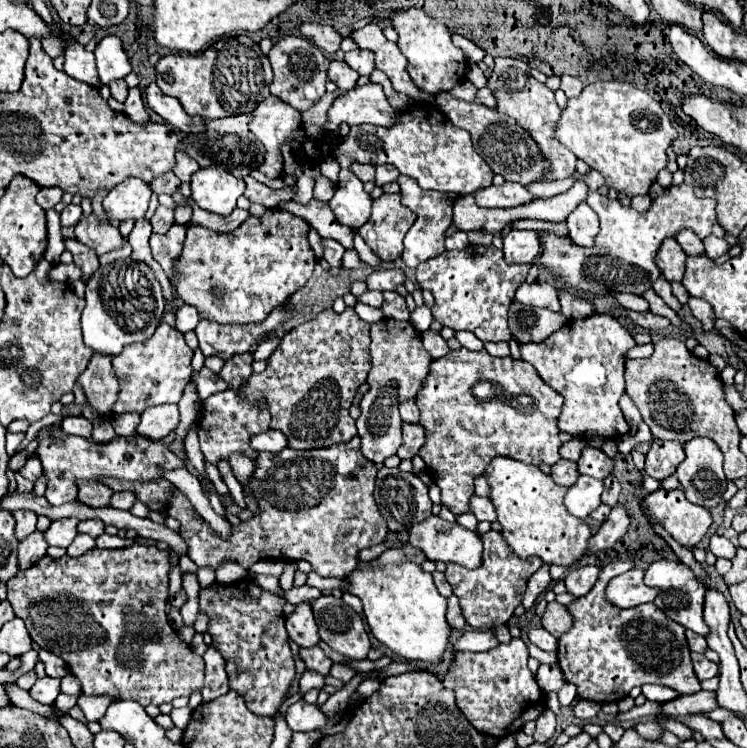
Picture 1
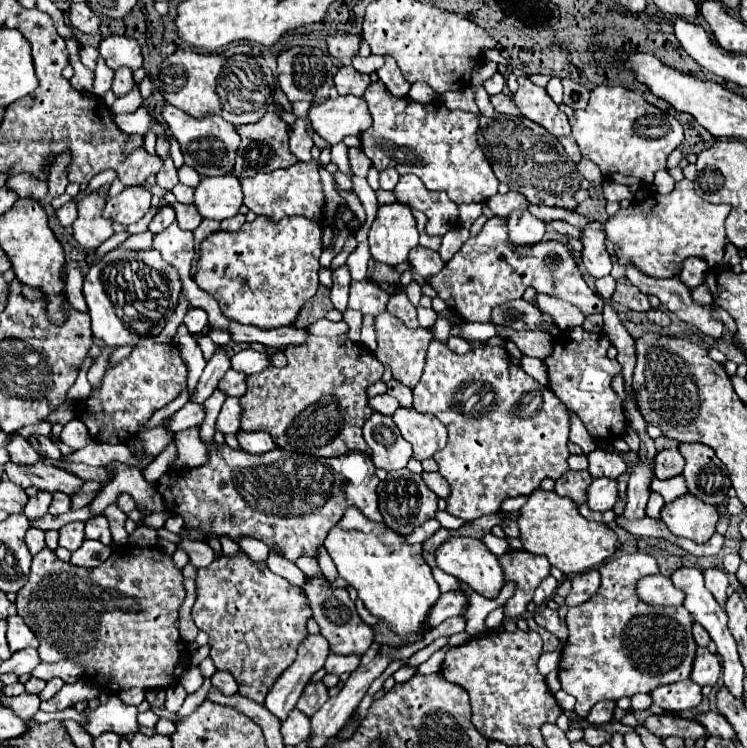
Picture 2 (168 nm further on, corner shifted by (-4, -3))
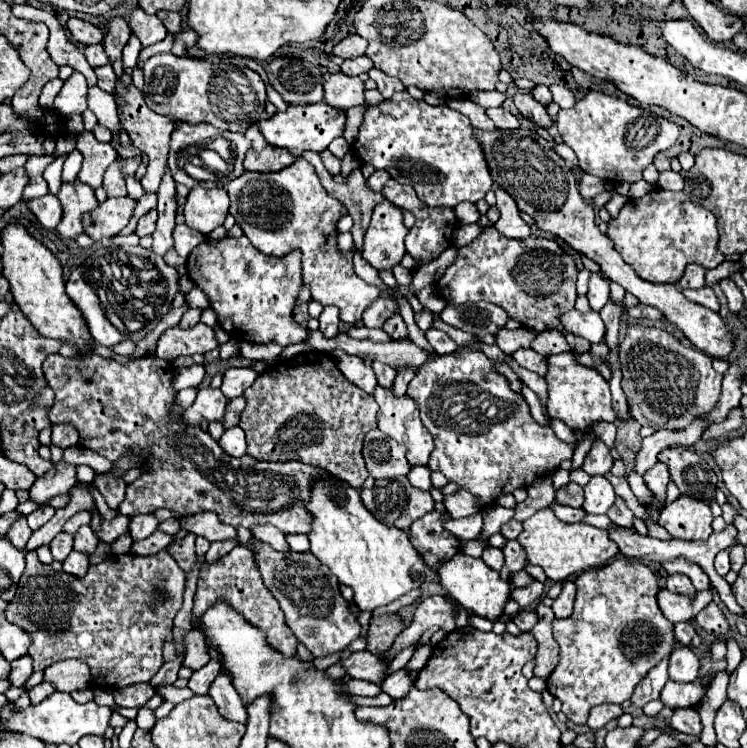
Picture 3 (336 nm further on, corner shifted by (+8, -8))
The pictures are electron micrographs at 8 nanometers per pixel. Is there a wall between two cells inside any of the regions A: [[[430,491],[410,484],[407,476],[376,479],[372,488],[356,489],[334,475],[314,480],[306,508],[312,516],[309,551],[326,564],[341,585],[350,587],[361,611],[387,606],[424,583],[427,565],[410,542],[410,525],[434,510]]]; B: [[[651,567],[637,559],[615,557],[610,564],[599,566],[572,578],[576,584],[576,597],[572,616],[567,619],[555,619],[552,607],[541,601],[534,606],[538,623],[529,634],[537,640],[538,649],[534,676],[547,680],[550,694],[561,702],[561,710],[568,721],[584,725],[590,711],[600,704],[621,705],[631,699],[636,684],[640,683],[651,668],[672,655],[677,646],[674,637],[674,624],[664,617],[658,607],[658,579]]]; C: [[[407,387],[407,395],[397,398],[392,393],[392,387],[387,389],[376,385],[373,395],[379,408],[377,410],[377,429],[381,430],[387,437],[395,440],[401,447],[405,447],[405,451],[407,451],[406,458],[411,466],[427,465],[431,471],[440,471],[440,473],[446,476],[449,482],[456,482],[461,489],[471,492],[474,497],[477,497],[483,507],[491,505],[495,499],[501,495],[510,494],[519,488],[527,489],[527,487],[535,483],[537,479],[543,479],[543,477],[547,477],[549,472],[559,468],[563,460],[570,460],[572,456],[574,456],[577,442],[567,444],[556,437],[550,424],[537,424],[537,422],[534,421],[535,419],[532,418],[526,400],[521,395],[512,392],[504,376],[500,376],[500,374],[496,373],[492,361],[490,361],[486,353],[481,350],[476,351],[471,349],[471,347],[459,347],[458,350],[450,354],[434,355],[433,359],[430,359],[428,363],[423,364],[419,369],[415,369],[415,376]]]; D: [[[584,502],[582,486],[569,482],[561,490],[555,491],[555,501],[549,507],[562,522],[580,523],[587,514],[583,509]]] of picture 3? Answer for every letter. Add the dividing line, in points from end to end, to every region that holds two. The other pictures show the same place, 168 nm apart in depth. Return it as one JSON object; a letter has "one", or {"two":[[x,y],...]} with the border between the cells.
{"A":{"two":[[361,489],[361,502],[371,513],[388,525],[408,531]]},"B":{"two":[[555,619],[552,622],[552,634],[558,645],[559,654],[557,664],[547,679]]},"C":{"two":[[406,395],[415,402],[421,423],[431,435],[433,447],[427,464]]},"D":{"two":[[555,501],[572,507],[582,508]]}}

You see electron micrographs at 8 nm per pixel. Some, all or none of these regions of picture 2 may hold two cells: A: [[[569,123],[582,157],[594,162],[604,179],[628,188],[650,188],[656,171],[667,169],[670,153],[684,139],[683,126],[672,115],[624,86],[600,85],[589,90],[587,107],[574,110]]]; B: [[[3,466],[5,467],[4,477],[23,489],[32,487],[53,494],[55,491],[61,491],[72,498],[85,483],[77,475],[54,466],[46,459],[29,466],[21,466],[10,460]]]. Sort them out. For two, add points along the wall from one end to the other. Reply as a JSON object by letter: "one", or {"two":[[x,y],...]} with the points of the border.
{"A":"one","B":"one"}

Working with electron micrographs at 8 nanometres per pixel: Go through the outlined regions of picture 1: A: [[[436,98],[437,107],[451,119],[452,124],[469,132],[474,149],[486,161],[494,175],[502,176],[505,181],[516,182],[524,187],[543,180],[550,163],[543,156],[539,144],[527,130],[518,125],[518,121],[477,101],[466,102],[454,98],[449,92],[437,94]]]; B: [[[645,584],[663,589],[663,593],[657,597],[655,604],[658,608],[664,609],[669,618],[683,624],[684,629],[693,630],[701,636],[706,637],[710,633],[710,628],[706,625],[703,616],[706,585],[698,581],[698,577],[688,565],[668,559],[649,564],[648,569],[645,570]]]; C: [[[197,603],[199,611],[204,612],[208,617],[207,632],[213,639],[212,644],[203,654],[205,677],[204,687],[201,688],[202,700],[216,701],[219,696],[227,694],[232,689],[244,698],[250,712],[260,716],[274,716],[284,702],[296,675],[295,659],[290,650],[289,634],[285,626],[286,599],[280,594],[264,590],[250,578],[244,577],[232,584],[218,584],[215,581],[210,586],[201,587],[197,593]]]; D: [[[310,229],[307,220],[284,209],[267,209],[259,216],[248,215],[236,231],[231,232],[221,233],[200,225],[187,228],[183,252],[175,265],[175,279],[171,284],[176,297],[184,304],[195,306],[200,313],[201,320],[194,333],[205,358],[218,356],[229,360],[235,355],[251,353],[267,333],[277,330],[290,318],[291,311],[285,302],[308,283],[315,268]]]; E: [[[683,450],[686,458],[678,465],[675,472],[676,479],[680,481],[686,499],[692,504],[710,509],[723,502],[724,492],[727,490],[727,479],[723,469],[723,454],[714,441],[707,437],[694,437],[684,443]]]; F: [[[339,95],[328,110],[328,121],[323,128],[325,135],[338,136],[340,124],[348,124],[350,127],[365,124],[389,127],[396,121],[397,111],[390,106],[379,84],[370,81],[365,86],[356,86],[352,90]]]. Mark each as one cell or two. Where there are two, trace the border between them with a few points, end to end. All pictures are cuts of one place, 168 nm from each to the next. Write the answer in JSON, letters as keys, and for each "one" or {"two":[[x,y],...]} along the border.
{"A":"one","B":"one","C":{"two":[[211,644],[221,655],[230,688]]},"D":{"two":[[284,305],[279,305],[261,322],[220,323],[211,319],[201,319]]},"E":"one","F":"one"}

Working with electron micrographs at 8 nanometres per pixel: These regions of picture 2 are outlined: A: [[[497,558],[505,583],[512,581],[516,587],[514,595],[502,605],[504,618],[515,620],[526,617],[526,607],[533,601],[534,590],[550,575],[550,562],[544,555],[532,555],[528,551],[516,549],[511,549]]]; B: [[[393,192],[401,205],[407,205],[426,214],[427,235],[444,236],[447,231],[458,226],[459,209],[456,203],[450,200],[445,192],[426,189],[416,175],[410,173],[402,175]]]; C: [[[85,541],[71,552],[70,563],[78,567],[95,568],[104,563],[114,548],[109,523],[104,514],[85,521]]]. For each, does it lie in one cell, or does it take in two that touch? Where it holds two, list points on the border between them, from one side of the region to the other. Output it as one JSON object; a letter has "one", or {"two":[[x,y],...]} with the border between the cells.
{"A":"one","B":"one","C":{"two":[[85,540],[99,540],[104,544],[113,546]]}}

